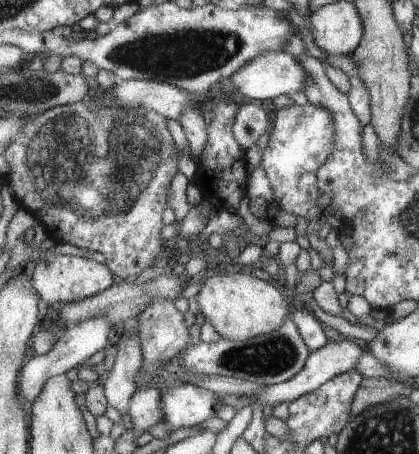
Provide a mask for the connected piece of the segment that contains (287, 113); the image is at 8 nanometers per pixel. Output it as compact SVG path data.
M308 100L301 106L292 104L277 110L272 127L261 165L273 190L274 200L282 210L304 219L322 215L326 207L316 205L324 194L320 189L319 171L332 161L332 149L336 145L336 113L327 106Z

